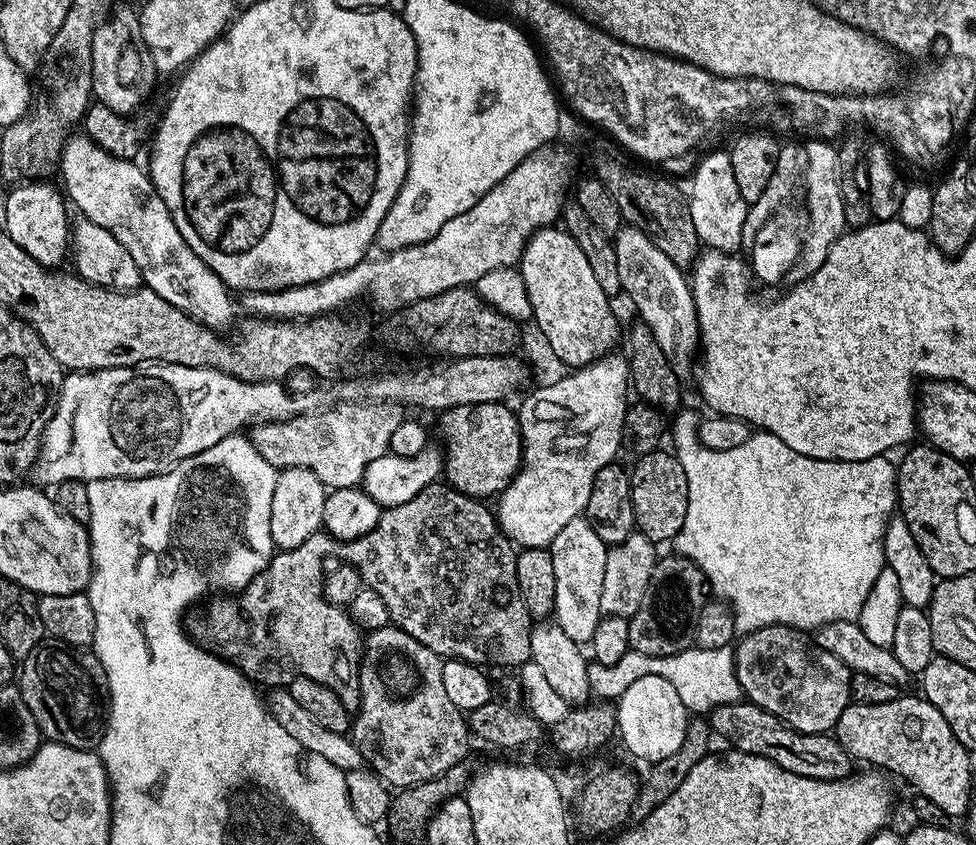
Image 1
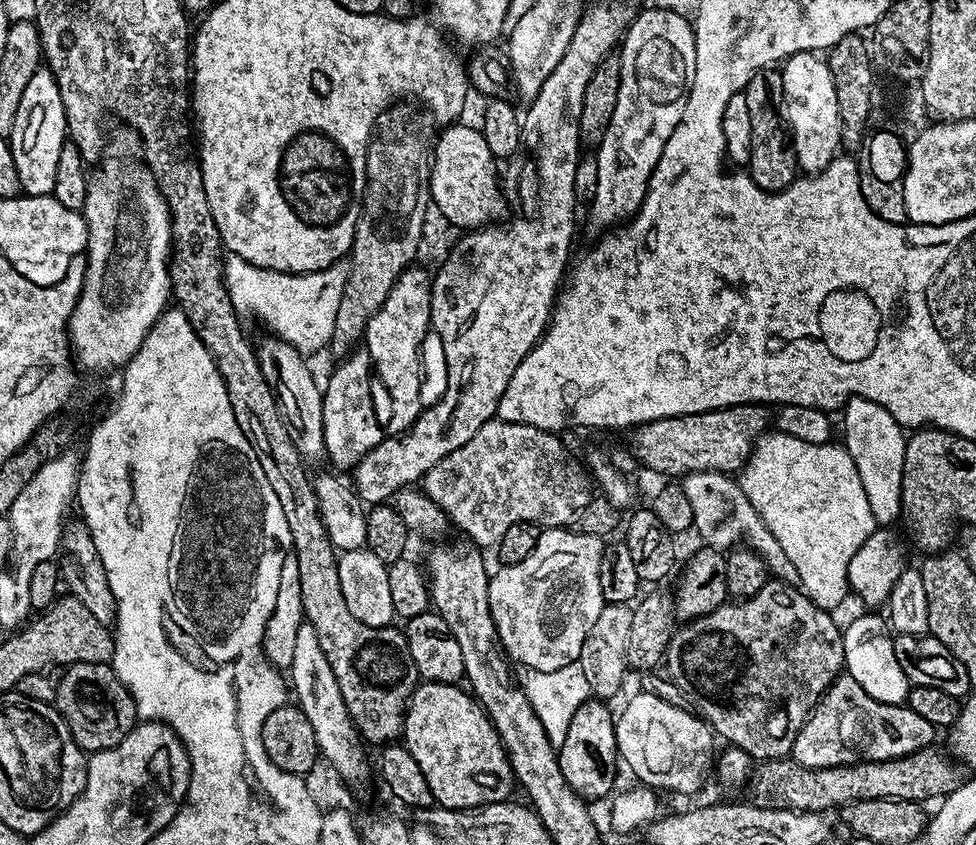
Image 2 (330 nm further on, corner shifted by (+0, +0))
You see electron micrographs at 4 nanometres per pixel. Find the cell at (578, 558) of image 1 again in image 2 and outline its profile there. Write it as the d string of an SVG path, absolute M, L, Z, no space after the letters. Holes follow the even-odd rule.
M546 528L537 535L536 549L530 558L522 558L517 564L506 564L491 573L488 581L488 605L496 624L496 639L509 661L525 664L534 671L558 671L577 663L582 646L598 622L598 614L604 609L602 582L598 582L605 541L598 536L577 530Z

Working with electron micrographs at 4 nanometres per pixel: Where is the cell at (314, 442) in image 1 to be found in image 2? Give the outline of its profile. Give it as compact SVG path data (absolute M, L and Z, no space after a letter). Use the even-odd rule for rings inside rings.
M493 418L482 426L482 430L478 430L478 434L474 434L474 438L470 438L470 442L466 442L466 446L462 446L458 450L454 450L454 454L446 454L446 458L442 458L442 462L438 462L431 468L423 478L422 490L436 503L437 506L444 511L445 517L449 521L452 520L473 540L476 544L488 550L495 549L499 544L502 534L506 534L506 530L510 530L510 526L515 524L530 524L539 526L541 529L546 528L563 528L571 525L577 519L580 512L594 499L594 484L590 479L590 473L583 463L576 461L576 456L559 440L555 431L547 428L539 428L538 426L530 426L529 424L511 424L499 418Z

